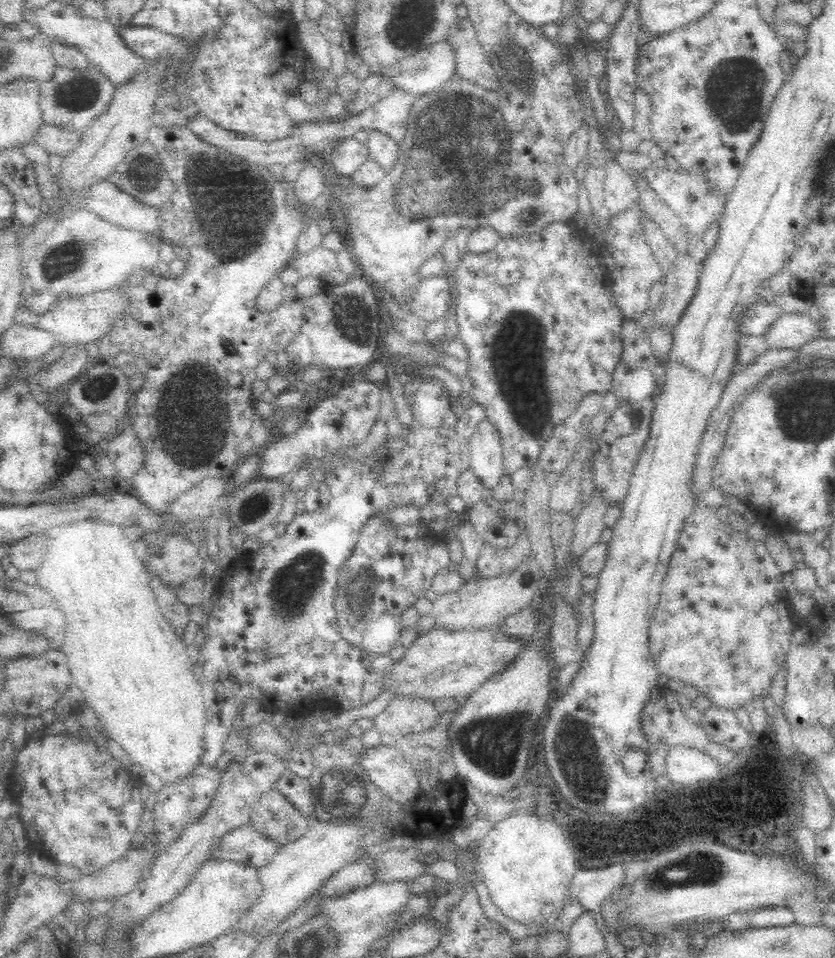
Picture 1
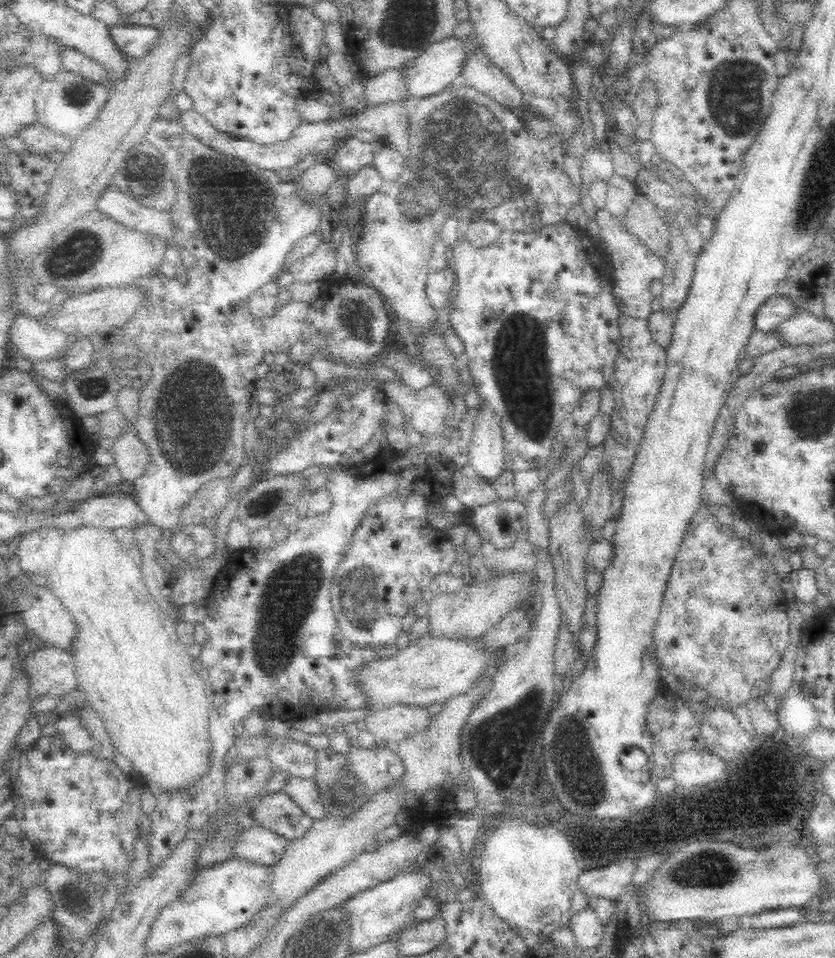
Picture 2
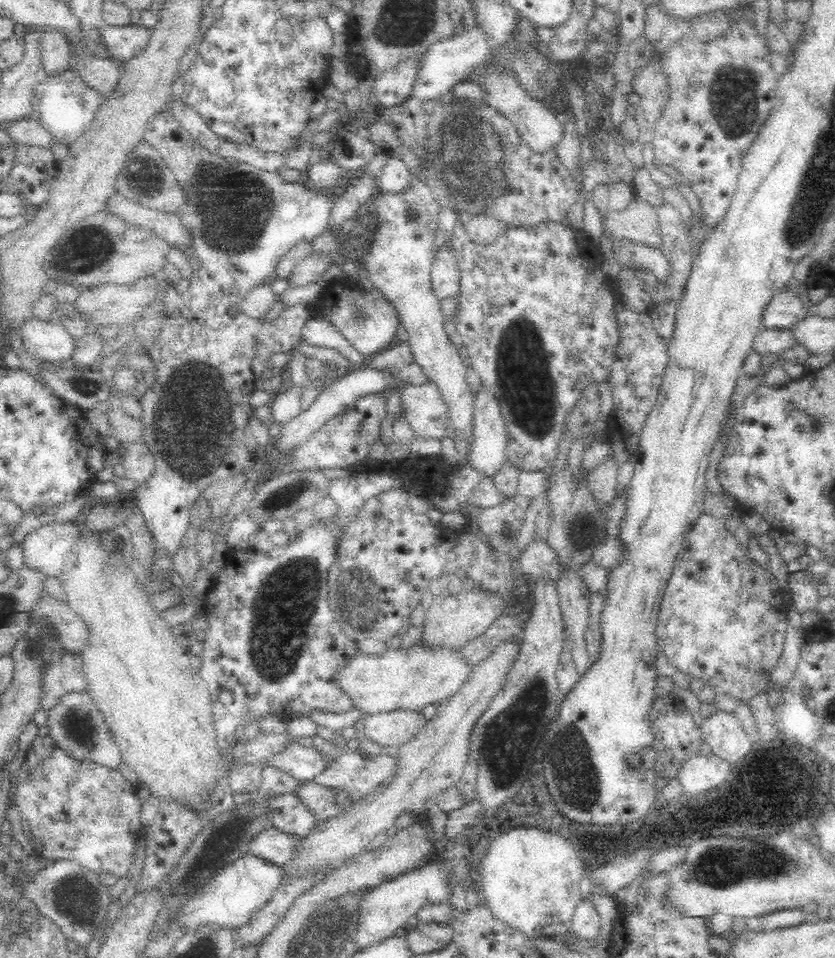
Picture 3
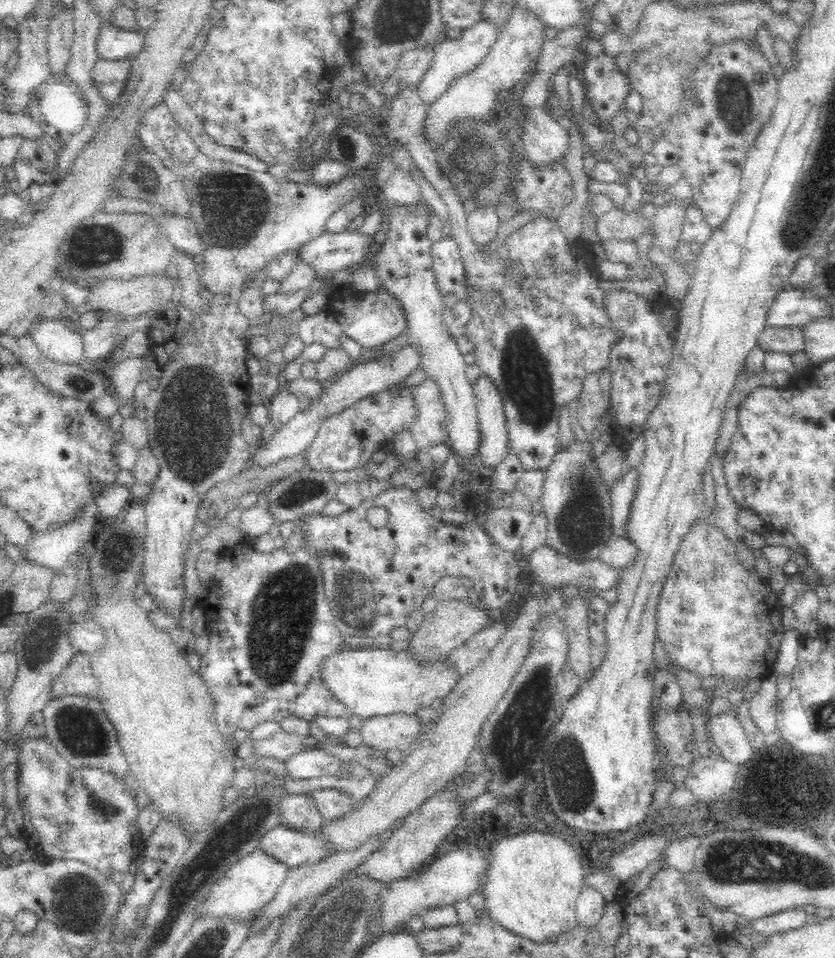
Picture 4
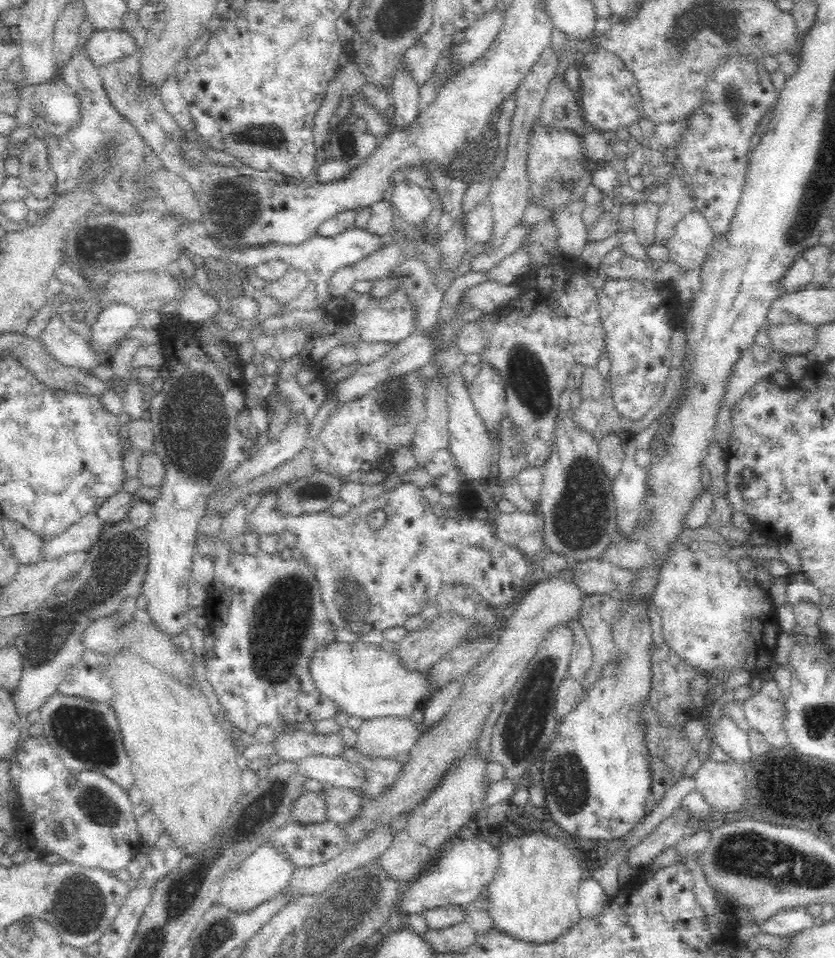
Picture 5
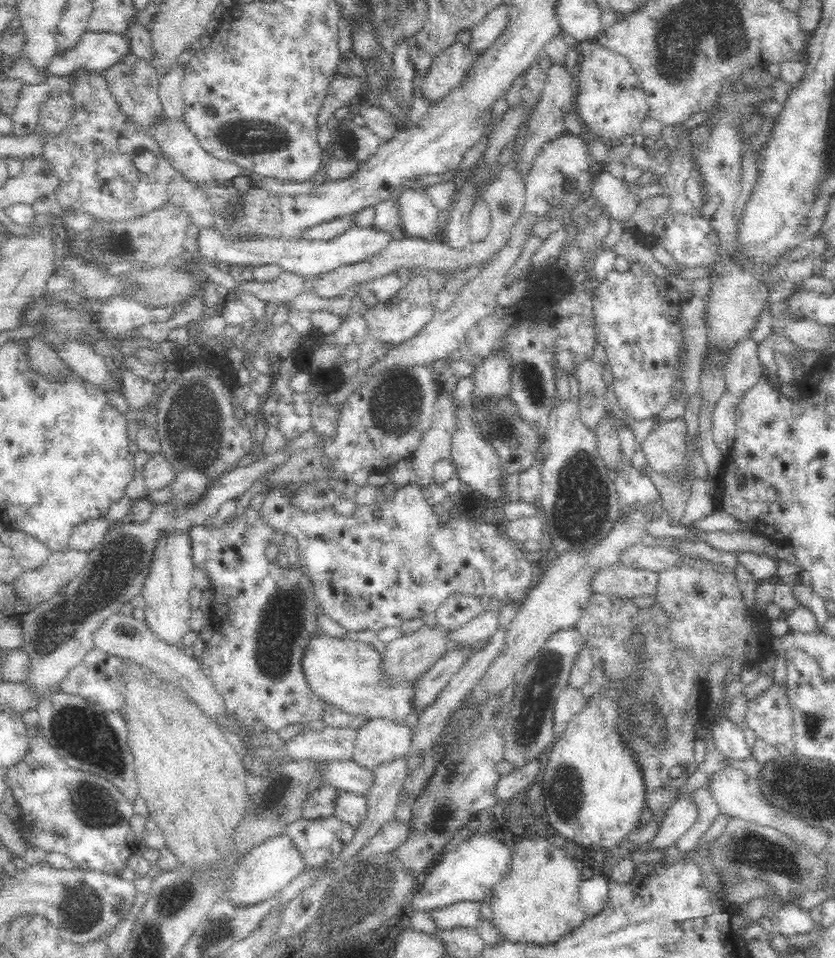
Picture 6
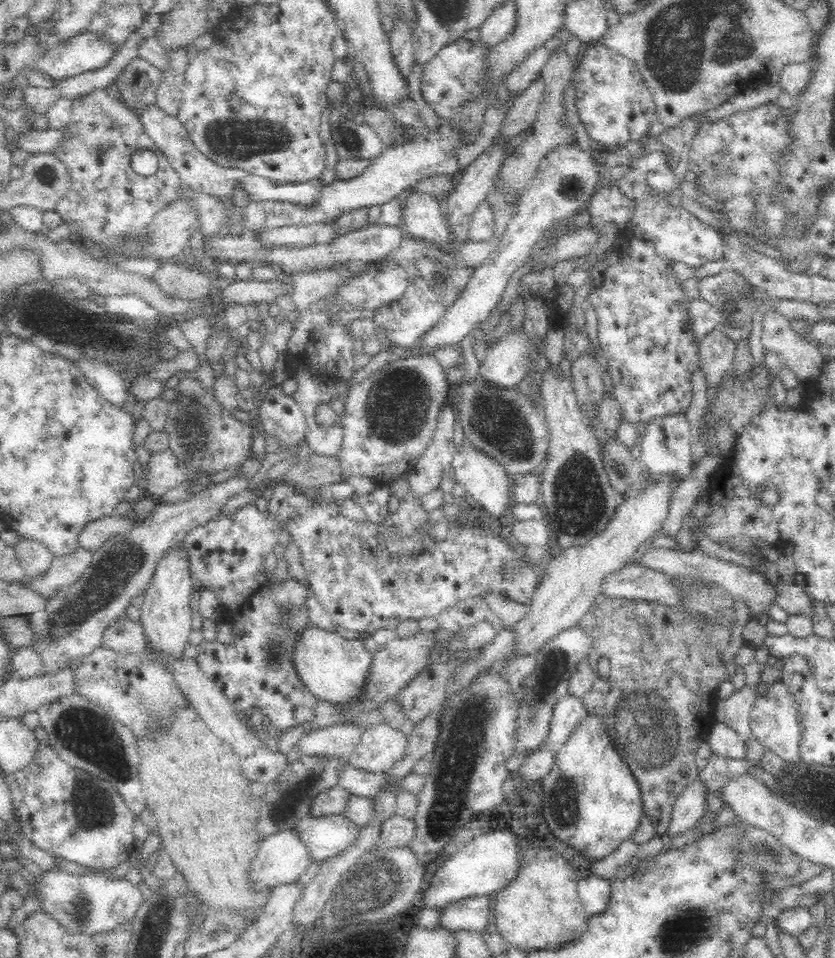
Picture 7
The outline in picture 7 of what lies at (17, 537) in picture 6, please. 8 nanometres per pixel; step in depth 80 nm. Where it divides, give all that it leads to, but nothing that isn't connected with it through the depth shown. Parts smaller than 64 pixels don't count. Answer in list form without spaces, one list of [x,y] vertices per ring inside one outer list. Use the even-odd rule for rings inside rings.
[[[19,536],[18,542],[11,546],[20,567],[28,577],[43,574],[50,567],[54,558],[44,544],[23,536]]]

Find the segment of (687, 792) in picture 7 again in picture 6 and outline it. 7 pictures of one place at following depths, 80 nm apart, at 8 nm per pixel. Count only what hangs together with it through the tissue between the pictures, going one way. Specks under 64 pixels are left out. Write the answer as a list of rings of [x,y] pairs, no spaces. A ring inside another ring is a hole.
[[[680,796],[664,812],[659,823],[656,836],[646,842],[646,852],[656,852],[674,846],[680,842],[680,838],[689,830],[696,820],[696,807],[690,803],[687,796]]]

